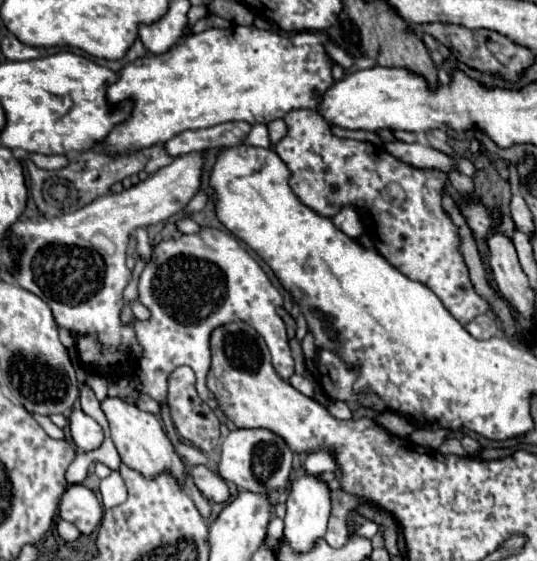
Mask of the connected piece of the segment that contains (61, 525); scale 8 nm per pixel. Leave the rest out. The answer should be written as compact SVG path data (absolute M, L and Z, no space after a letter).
M63 519L57 521L57 533L59 533L61 539L65 539L65 541L75 541L75 539L81 535L79 529L77 529L73 523L63 521Z

